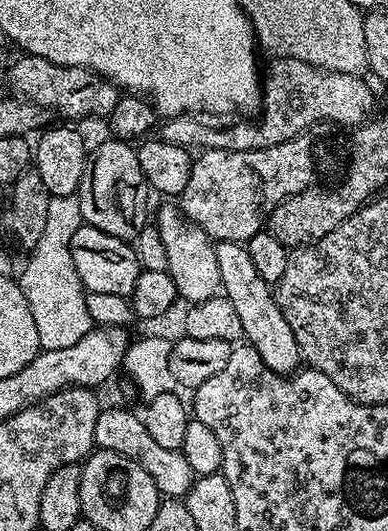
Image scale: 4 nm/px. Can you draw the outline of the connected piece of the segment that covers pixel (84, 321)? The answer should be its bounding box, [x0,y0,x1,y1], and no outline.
[19,194,95,350]

